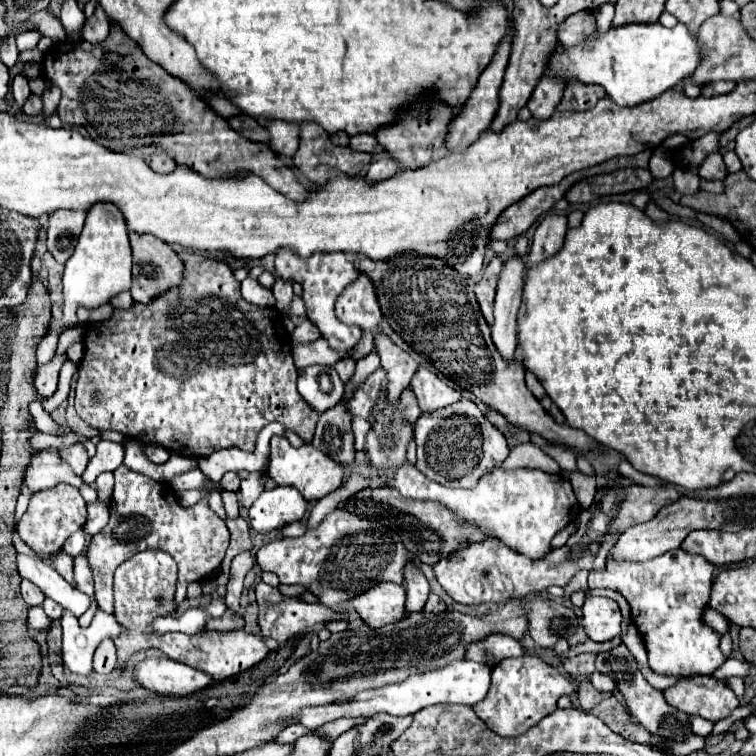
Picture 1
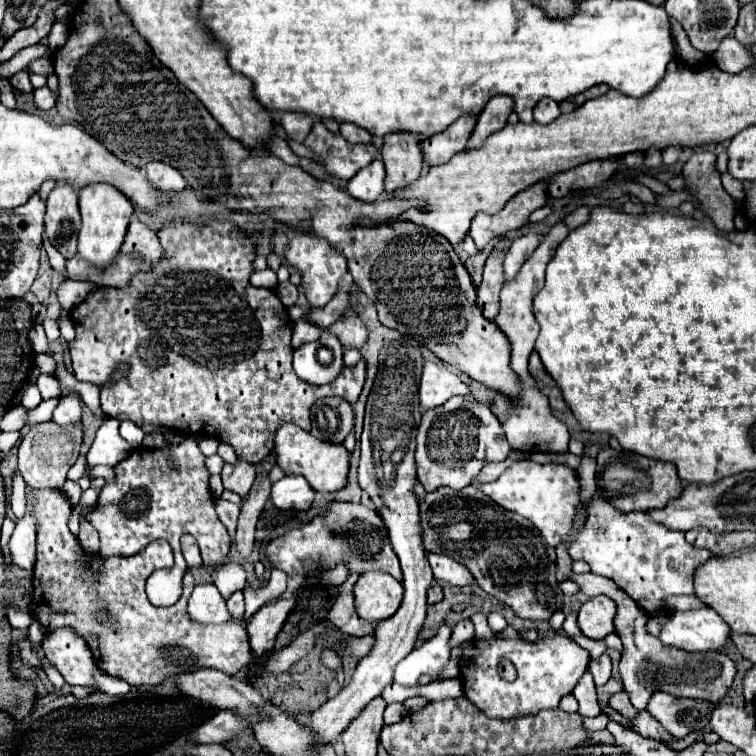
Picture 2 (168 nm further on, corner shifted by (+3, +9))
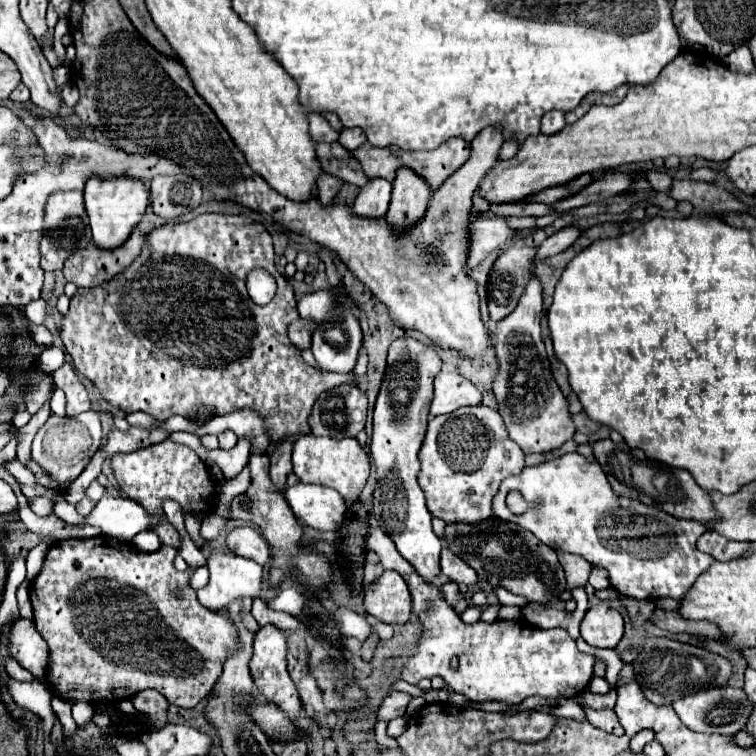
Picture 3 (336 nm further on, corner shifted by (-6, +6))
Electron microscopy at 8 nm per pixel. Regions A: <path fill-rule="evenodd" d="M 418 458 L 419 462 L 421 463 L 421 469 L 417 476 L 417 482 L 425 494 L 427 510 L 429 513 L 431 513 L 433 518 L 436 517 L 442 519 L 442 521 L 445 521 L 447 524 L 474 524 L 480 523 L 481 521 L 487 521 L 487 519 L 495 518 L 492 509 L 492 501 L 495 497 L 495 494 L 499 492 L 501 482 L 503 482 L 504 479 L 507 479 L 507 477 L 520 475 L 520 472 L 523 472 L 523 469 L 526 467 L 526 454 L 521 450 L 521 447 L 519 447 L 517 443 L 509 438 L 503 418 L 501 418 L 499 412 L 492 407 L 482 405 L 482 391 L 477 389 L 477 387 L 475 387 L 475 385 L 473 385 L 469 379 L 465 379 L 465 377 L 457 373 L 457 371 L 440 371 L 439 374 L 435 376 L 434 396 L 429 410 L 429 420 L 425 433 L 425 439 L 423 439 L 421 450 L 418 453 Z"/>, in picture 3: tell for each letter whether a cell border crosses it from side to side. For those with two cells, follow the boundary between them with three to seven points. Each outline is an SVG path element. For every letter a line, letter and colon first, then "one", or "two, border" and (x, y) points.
A: two, border (481, 404), (461, 406), (452, 412), (429, 418)

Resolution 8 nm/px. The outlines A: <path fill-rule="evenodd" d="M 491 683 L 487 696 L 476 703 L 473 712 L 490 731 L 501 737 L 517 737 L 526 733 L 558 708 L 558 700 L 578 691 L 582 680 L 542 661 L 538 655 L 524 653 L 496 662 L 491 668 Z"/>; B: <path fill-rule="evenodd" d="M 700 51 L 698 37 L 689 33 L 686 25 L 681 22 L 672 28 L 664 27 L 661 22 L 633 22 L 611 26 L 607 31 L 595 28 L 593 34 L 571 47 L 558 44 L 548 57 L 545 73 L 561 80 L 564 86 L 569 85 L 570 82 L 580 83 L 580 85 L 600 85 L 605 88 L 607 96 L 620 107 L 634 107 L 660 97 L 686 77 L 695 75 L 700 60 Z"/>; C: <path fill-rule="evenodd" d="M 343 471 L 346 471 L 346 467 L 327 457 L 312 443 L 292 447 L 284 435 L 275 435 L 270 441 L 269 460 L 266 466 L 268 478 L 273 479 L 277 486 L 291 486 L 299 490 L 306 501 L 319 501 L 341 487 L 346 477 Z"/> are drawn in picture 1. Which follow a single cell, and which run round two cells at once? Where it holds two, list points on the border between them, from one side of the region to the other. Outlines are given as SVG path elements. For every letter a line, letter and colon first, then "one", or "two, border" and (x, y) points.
A: one
B: one
C: one

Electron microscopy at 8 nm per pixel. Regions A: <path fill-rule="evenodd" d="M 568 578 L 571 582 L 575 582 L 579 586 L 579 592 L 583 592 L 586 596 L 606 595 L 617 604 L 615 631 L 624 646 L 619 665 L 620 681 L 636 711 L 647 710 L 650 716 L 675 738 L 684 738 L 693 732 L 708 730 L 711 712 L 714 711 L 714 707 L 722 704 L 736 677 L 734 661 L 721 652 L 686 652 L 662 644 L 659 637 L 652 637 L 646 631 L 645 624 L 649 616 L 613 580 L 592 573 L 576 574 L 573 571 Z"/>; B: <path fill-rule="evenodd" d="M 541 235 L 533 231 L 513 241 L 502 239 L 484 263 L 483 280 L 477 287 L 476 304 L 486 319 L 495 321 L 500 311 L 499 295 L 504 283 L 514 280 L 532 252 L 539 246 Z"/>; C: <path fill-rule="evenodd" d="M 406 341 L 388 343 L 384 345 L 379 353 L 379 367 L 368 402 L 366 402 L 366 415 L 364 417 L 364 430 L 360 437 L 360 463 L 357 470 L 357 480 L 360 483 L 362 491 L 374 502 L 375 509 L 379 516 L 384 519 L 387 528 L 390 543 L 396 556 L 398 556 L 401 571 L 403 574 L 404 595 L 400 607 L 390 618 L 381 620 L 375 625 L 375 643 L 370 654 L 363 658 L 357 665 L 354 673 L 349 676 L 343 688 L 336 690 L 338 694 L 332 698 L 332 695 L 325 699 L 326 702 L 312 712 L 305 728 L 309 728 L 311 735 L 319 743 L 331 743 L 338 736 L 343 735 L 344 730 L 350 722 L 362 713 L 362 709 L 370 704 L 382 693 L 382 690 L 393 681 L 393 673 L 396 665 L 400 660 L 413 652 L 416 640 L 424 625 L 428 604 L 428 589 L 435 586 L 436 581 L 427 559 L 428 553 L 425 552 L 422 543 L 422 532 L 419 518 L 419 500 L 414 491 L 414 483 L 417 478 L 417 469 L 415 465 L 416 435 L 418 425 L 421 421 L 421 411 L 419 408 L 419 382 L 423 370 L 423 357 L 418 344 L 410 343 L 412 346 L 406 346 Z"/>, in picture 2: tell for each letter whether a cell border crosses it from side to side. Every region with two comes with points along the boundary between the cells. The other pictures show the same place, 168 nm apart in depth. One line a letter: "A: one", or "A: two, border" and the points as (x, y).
A: two, border (715, 706), (706, 700), (677, 697), (657, 690), (648, 698), (645, 708)
B: two, border (511, 241), (502, 261), (502, 272), (505, 282)
C: one

